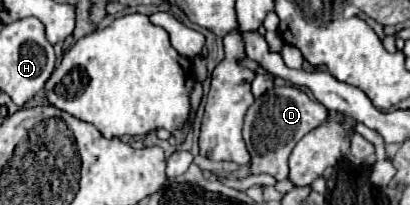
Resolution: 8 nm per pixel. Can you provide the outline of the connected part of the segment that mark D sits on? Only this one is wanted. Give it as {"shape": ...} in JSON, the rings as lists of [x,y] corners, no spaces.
{"shape":[[[294,86],[272,88],[256,98],[254,104],[248,108],[244,120],[244,140],[252,156],[252,174],[270,174],[276,180],[286,180],[290,152],[302,136],[318,128],[326,118],[328,110],[320,102],[310,100],[306,92]]]}

